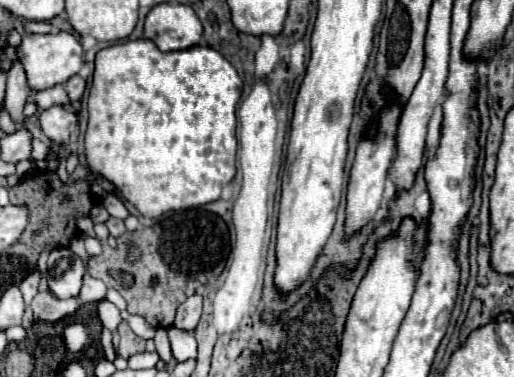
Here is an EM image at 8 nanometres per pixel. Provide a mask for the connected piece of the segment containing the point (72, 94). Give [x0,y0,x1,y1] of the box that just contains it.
[65,75,85,101]

